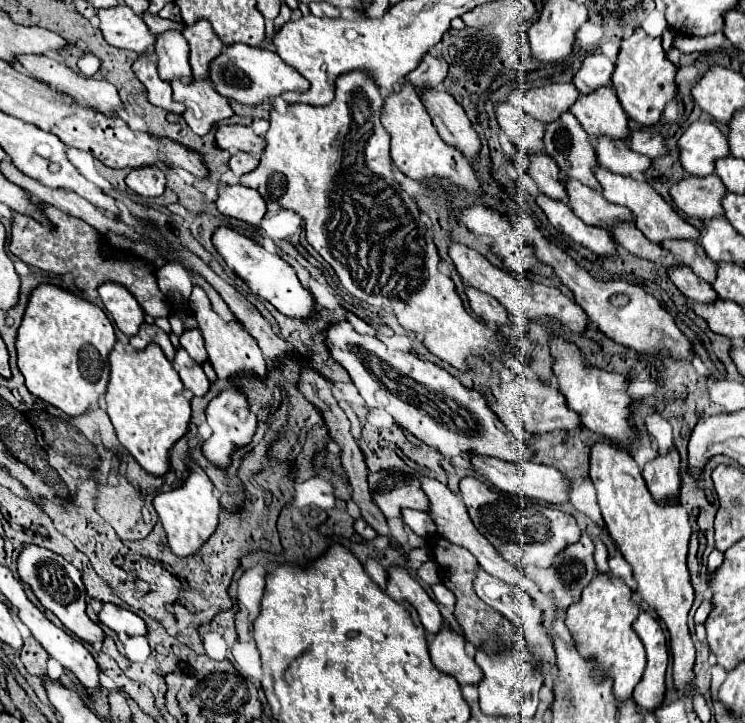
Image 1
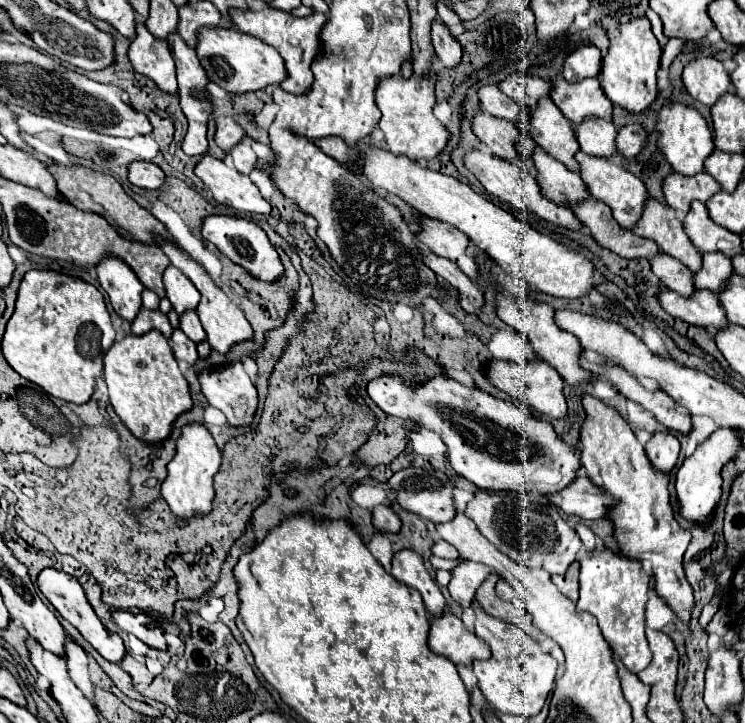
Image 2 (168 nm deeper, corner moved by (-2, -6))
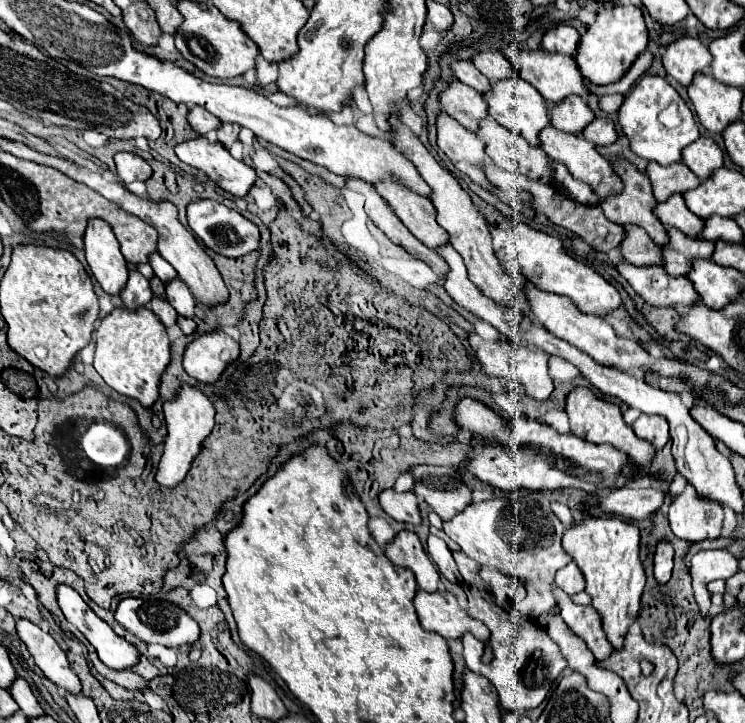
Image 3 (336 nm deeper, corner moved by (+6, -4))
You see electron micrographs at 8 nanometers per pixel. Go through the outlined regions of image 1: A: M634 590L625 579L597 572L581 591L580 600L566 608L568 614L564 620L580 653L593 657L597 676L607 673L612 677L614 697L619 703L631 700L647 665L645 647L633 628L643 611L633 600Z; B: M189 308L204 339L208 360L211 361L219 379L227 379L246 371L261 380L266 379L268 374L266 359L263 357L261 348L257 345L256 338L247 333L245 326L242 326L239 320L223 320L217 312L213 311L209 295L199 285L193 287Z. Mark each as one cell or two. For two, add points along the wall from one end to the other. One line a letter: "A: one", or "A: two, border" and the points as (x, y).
A: one
B: one

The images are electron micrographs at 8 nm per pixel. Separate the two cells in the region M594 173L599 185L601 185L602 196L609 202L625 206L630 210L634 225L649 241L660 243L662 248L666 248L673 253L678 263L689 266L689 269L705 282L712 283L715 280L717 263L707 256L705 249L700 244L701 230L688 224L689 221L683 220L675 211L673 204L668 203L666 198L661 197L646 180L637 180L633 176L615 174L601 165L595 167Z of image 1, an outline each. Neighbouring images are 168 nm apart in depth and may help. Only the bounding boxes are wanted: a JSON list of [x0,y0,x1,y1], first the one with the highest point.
[[594,165,701,243],[660,239,717,283]]

